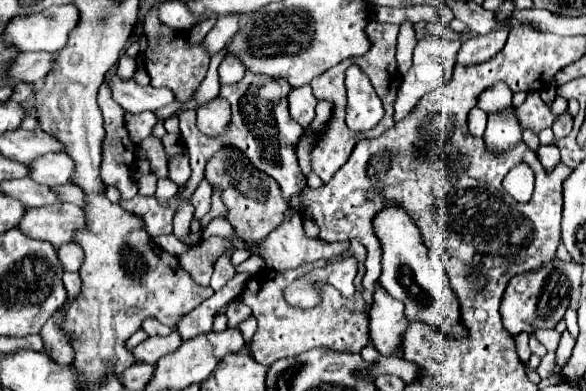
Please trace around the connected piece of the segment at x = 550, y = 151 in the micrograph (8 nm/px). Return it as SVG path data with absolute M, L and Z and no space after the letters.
M542 145L538 149L538 161L544 165L546 171L552 171L560 163L560 151L554 145Z

